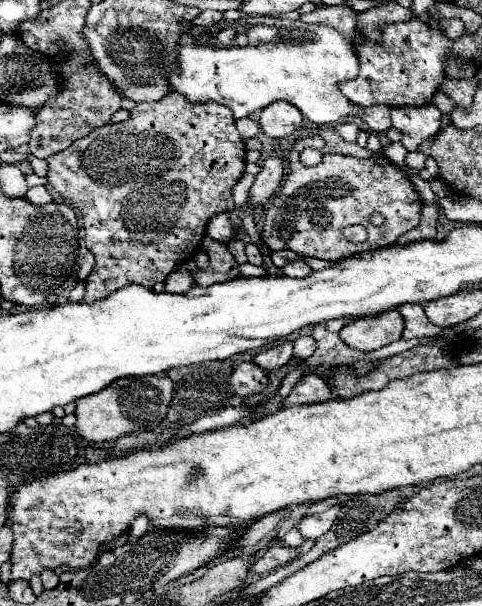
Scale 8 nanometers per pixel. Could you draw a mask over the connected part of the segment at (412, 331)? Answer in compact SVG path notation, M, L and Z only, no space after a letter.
M404 303L398 307L398 313L404 317L404 339L412 337L436 337L442 333L439 326L428 321L420 303Z

